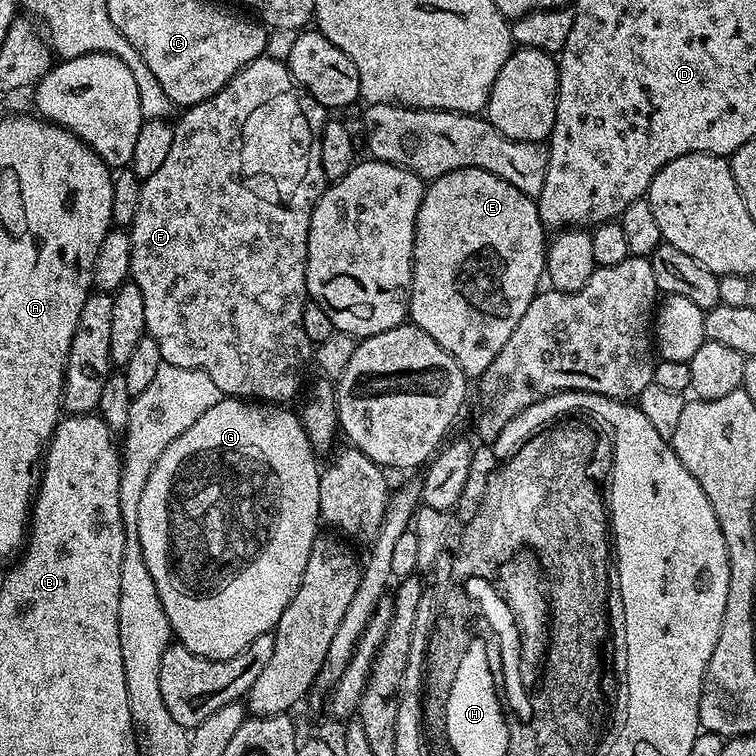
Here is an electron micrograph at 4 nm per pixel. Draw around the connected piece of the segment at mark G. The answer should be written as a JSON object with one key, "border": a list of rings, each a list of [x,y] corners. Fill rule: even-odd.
{"border":[[[221,398],[194,426],[173,438],[162,451],[153,472],[146,479],[142,490],[141,501],[138,502],[138,536],[141,538],[142,554],[148,567],[158,598],[166,618],[169,620],[171,635],[199,656],[207,660],[225,660],[234,658],[258,634],[266,634],[275,629],[276,623],[282,618],[286,606],[290,606],[290,598],[298,594],[298,586],[302,582],[302,574],[306,574],[306,562],[310,558],[310,550],[314,546],[318,529],[321,527],[320,514],[320,474],[321,465],[316,465],[317,453],[312,451],[306,430],[302,426],[299,415],[291,412],[288,406],[277,406],[272,402],[253,402],[248,398]]]}

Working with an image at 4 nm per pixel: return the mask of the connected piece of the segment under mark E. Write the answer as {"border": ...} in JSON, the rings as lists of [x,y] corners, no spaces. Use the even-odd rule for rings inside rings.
{"border":[[[481,168],[454,170],[450,174],[442,174],[425,187],[416,219],[414,250],[412,251],[412,296],[408,300],[408,314],[411,323],[421,328],[426,334],[430,334],[430,338],[434,338],[434,342],[438,342],[438,346],[442,346],[442,350],[446,350],[446,354],[450,354],[454,358],[454,362],[458,362],[465,377],[480,377],[490,366],[490,362],[494,362],[494,358],[498,358],[502,346],[506,346],[510,334],[514,334],[514,326],[518,326],[518,322],[522,322],[522,314],[526,314],[526,306],[530,306],[532,299],[537,296],[538,289],[541,287],[541,285],[539,286],[540,280],[542,284],[546,276],[546,239],[544,240],[544,235],[546,235],[546,229],[538,214],[536,200],[522,194],[522,190],[518,190],[518,186],[510,186],[510,182],[506,182],[486,170]]]}

